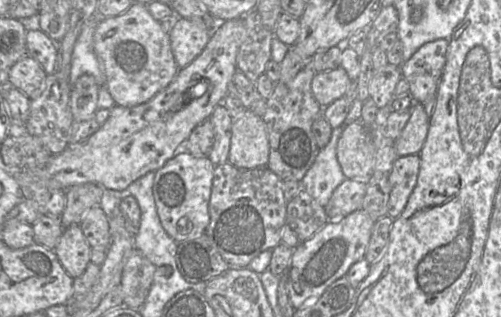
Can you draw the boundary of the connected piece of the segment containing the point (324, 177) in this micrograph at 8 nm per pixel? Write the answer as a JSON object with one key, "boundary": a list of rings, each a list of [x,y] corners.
{"boundary":[[[343,127],[332,130],[329,143],[319,153],[301,180],[302,190],[306,191],[322,207],[329,202],[333,191],[346,179],[337,160],[336,145]]]}

